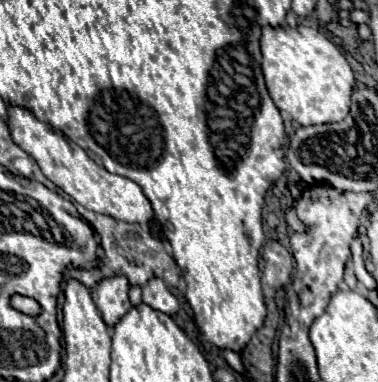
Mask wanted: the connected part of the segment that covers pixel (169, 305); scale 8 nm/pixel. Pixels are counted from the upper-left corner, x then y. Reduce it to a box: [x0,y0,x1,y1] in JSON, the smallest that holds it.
[142,278,178,316]

